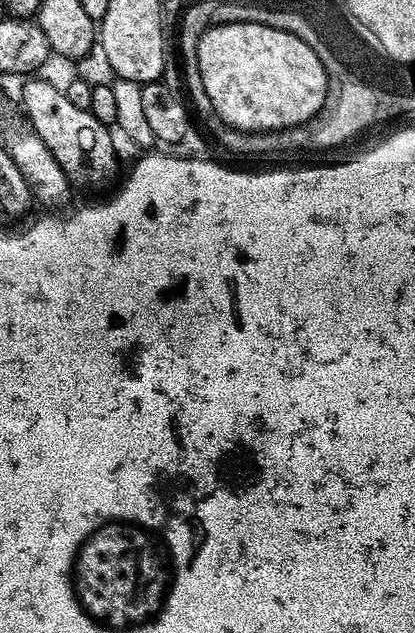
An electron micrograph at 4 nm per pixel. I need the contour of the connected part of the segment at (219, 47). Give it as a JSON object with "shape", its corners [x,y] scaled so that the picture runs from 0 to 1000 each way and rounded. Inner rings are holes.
{"shape":[[[573,36],[506,41],[477,65],[477,109],[516,180],[576,207],[689,205],[752,188],[776,174],[788,150],[793,107],[742,70],[708,52],[641,38]]]}

